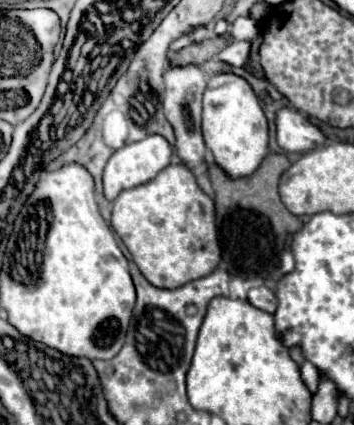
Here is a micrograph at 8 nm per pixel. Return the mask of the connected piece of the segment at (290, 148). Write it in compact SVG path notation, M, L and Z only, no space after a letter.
M283 107L277 113L277 143L285 153L307 153L325 145L325 135L297 109Z

